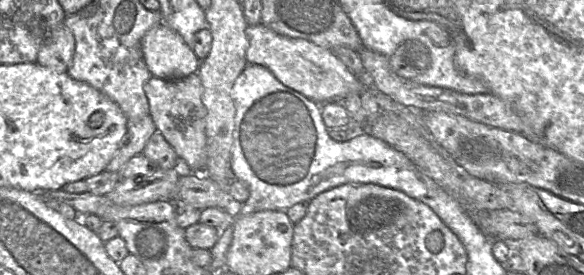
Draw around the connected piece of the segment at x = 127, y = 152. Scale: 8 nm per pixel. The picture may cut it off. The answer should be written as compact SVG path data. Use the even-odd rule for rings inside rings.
M146 115L139 120L130 120L128 129L119 148L104 171L119 172L135 155L141 154L147 141L157 130L151 115Z

